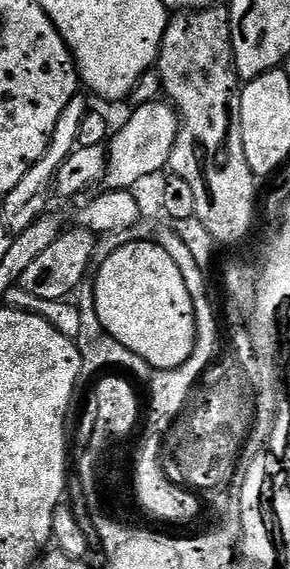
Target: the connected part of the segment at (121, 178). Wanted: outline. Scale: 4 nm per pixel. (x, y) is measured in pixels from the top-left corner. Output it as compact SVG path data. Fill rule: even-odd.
M148 101L145 105L140 105L128 117L128 122L121 127L120 130L115 130L114 136L111 138L110 144L107 146L108 151L108 171L106 174L106 183L108 189L126 189L131 190L132 185L139 183L143 177L152 177L161 168L167 166L170 159L170 151L174 139L180 130L180 115L172 108L171 104L163 103L159 105L156 101Z

